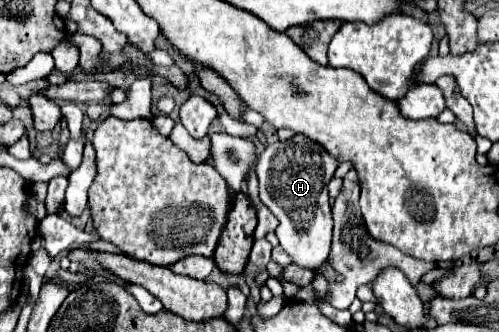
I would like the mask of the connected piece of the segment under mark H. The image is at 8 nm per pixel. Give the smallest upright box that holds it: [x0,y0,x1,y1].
[257,134,339,270]

